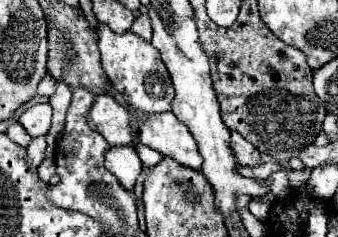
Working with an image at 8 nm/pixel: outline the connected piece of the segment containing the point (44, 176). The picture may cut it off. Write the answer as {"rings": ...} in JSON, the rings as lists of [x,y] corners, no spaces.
{"rings":[[[46,158],[38,167],[38,176],[45,183],[49,183],[51,177],[56,173],[56,164],[54,159]]]}

